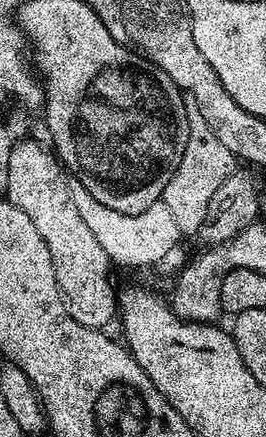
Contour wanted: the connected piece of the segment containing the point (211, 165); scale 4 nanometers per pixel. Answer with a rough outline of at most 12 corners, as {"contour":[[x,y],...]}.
{"contour":[[183,92],[188,146],[161,203],[183,237],[201,233],[208,202],[236,157],[196,97]]}

